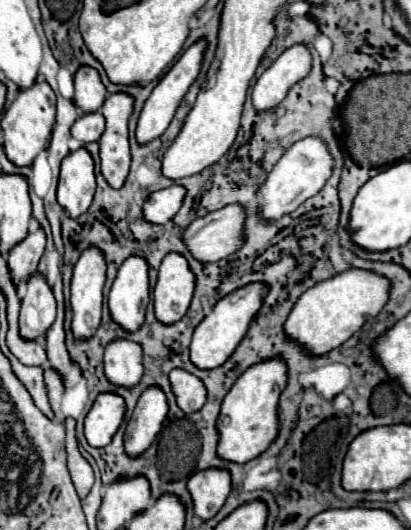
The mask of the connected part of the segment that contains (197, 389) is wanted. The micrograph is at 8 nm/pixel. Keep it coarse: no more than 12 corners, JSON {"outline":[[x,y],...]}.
{"outline":[[172,369],[178,407],[194,413],[206,403],[200,377],[186,369]]}

